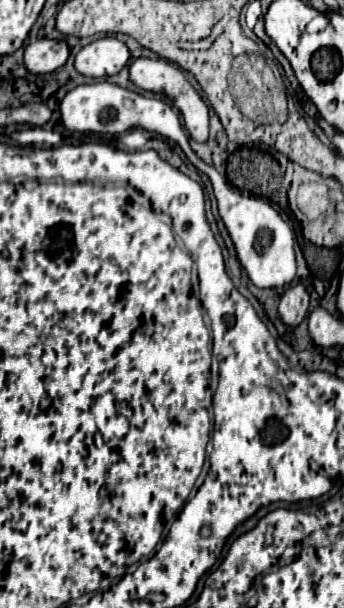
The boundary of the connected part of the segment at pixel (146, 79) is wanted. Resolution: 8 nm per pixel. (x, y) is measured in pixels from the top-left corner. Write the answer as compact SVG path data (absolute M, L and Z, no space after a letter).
M137 58L131 66L129 66L129 78L141 88L141 90L149 90L149 92L163 92L167 98L173 98L173 104L181 110L183 120L185 120L185 128L189 130L191 138L197 142L205 142L209 136L209 108L207 104L201 100L201 96L197 94L197 90L187 82L187 78L183 76L183 72L173 66L167 60L153 60L153 58Z

